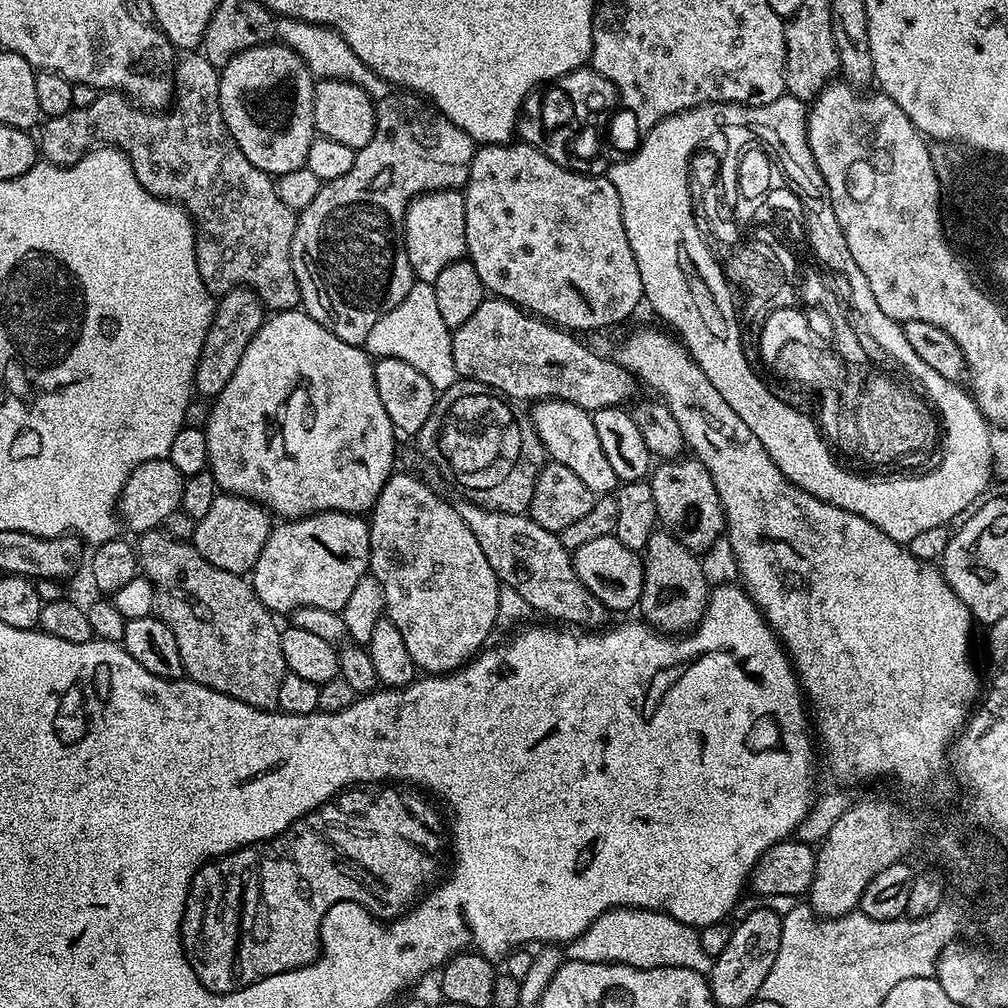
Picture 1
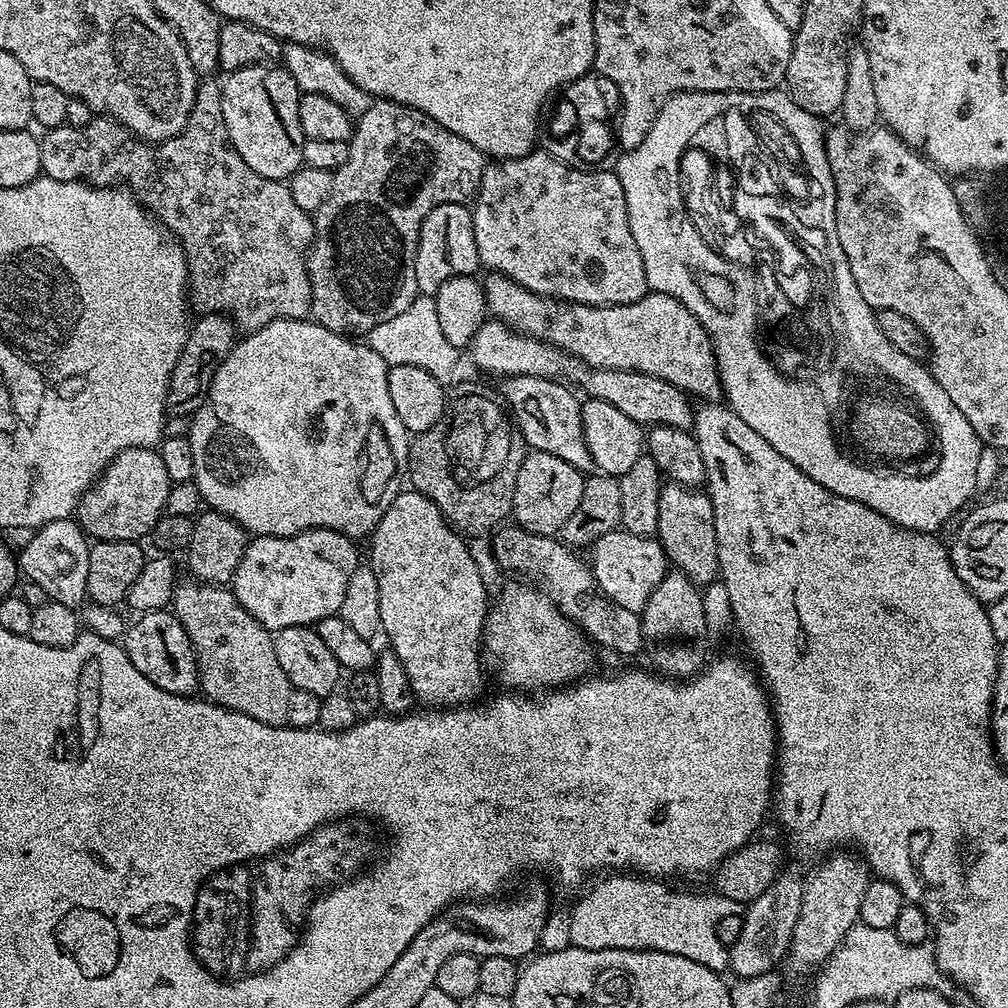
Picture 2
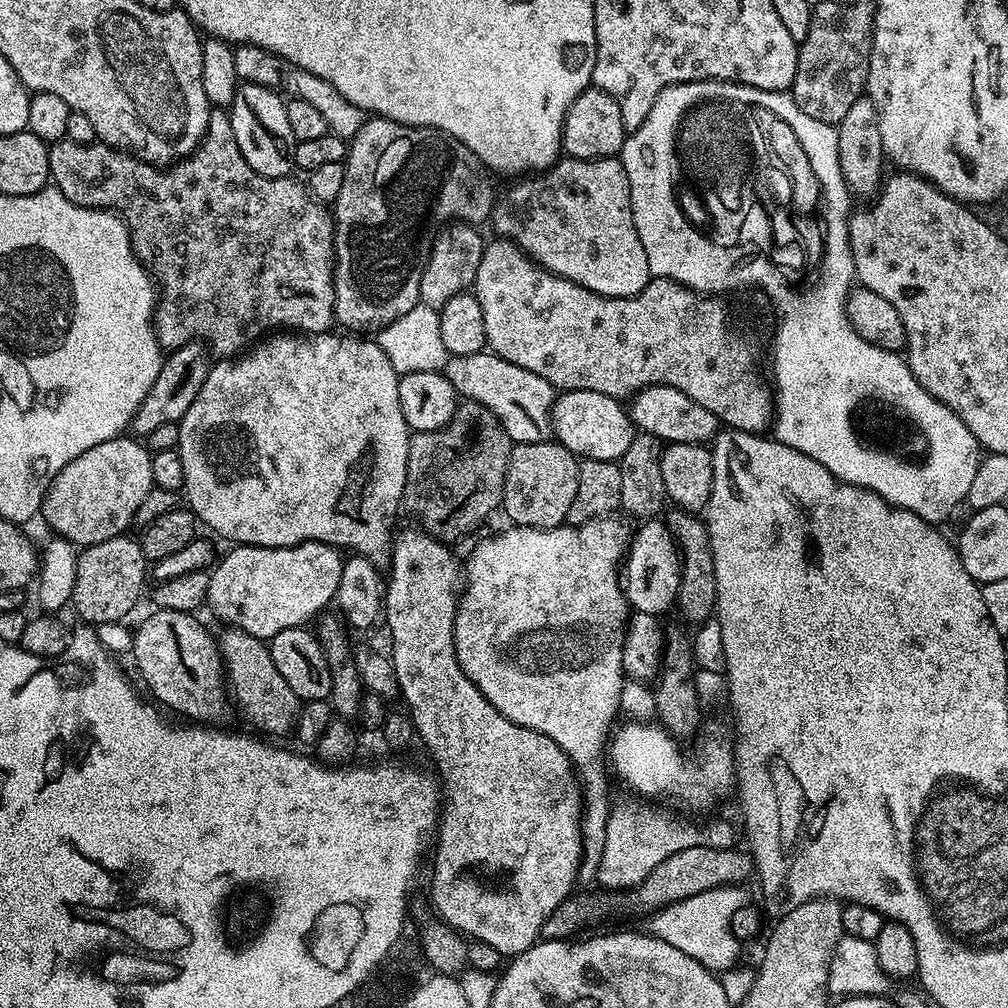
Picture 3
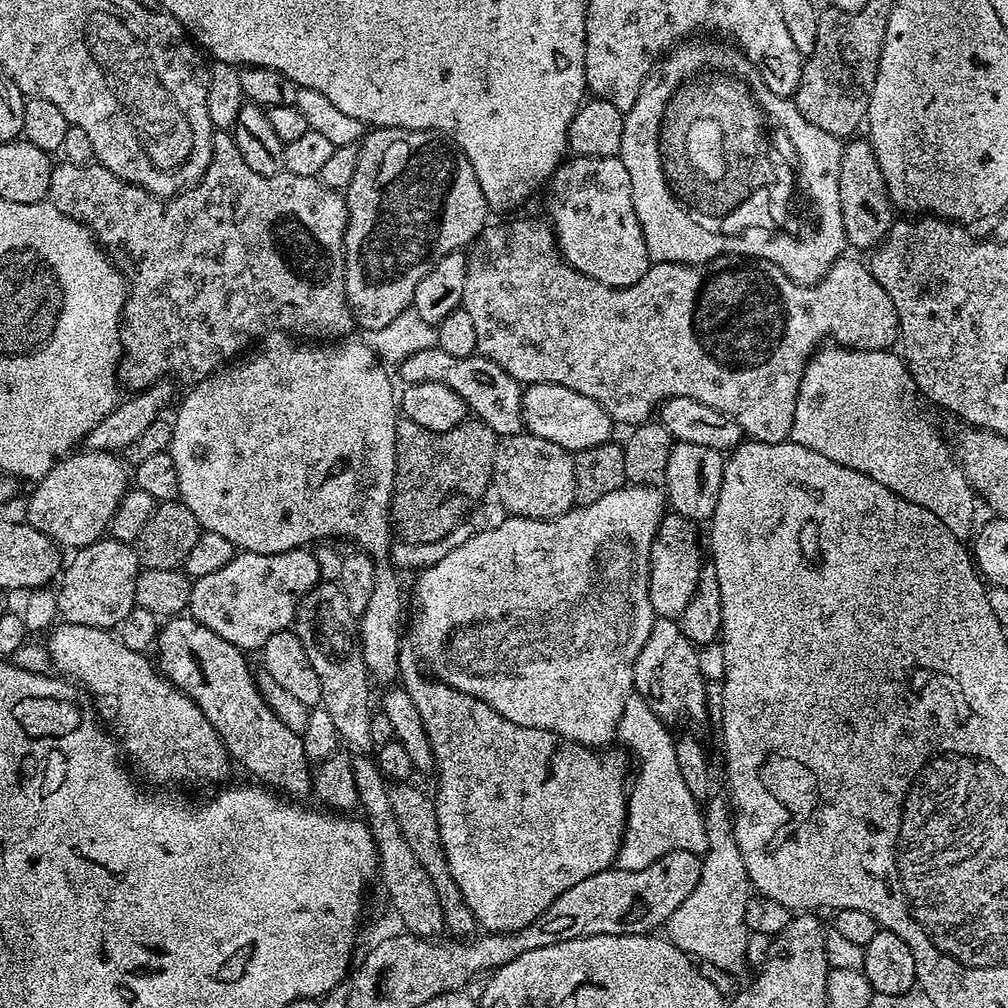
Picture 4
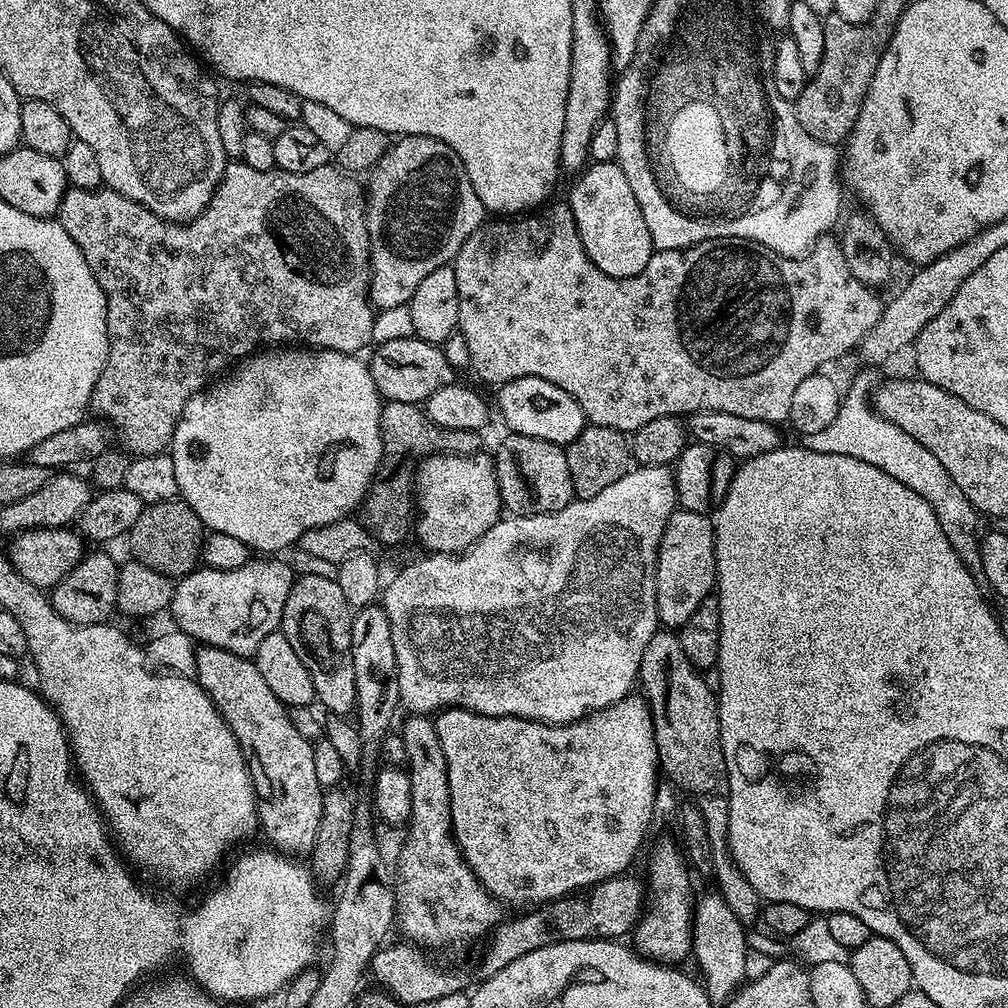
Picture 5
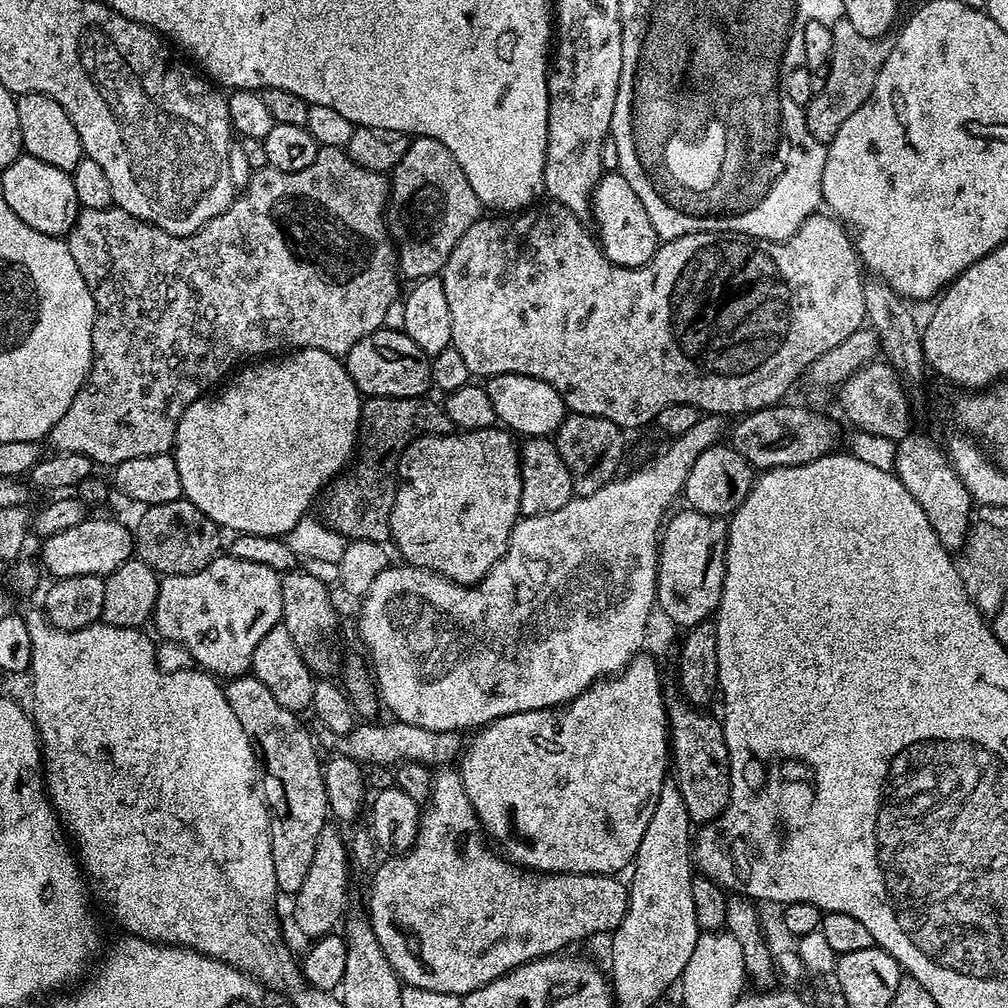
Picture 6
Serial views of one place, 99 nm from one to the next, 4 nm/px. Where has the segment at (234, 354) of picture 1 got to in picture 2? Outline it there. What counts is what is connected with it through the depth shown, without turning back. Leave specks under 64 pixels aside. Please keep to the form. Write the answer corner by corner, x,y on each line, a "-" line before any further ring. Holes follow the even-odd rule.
214,312
203,313
200,321
193,323
188,329
186,346
174,366
174,374
170,374
168,383
167,411
174,416
191,416
206,402
210,382
214,382
214,374
218,366
228,357
228,351
238,339
238,329
227,315

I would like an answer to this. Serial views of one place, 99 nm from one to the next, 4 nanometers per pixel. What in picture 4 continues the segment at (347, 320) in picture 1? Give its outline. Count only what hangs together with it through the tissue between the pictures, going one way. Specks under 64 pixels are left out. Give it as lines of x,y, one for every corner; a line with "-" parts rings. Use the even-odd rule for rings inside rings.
373,127
358,145
360,157
346,189
348,225
344,231
344,289
353,321
361,329
386,326
412,307
418,282
446,254
467,249
489,223
490,209
470,158
443,135
422,128

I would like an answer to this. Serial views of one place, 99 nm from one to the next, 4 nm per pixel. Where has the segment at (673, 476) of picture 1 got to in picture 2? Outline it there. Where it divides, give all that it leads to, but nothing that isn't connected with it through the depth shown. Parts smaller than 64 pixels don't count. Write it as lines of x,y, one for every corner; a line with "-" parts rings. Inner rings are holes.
671,482
665,483
658,498
656,536
664,547
671,567
684,574
690,582
697,586
707,586
718,579
718,534
714,528
714,506
707,491

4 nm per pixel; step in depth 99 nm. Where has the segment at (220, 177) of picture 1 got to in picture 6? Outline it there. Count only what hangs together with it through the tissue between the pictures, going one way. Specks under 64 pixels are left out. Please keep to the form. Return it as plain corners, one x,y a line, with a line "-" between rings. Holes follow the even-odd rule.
321,147
314,162
310,162
306,170
283,172
269,167
255,169
250,182
233,199
232,205
190,236
170,234
166,230
159,229
156,224
148,224
138,217
132,217
126,214
126,210
115,206
102,210
81,208
66,239
70,254
74,254
74,262
78,262
78,270
82,270
82,278
86,278
90,286
90,294
96,303
96,313
100,316
100,324
94,322
96,347
92,349
92,353
100,352
100,360
92,360
96,372
92,370
88,372
88,377
84,380
88,388
83,385
81,387
84,392
79,389
78,394
74,394
70,410
66,410
66,414
62,414
62,418
58,418
56,425
48,431
47,443
52,443
56,447
53,449
60,454
80,453
91,456
93,465
96,466
100,464
115,466
127,460
163,456
173,451
178,422
184,411
205,395
211,389
208,388
211,384
219,385
229,375
228,367
235,360
248,362
253,358
264,358
269,354
279,353
281,350
301,348
317,348
337,358
347,357
354,342
384,327
383,318
386,310
401,295
402,280
397,272
396,245
388,235
386,223
389,191
389,181
381,173
358,166
348,157
345,149
-
120,360
124,360
124,364
152,364
152,368
148,368
152,376
132,376
132,368
128,368
128,376
124,376
124,380
140,380
140,384
116,384
116,380
120,380
120,376
116,376
116,372
120,372
120,368
116,368

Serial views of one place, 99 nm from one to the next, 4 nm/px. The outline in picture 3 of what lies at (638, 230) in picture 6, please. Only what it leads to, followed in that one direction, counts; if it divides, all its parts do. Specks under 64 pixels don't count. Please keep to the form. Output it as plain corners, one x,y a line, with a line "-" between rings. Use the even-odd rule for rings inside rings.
560,158
543,174
521,180
524,180
521,184
506,189
504,196
495,197
490,224
496,227
497,237
511,241
541,268
600,296
633,296
653,279
646,250
642,250
642,238
638,238
638,230
634,226
630,182
620,158

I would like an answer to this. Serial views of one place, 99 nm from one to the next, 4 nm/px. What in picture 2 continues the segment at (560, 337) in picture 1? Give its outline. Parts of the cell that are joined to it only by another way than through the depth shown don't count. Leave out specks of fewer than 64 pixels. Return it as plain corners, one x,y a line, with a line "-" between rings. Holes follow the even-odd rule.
495,318
485,319
484,325
474,334
470,345
472,360
484,372
493,372
499,378
509,376
541,376
547,380
559,380
575,386
585,397
610,402
617,410
622,410
626,418
641,426
659,426
689,431
692,427
695,409
687,393
678,386
662,378
654,378
641,372
626,370
606,370
590,368
581,360
568,355
561,348
536,340
532,336
523,336
514,332
508,325

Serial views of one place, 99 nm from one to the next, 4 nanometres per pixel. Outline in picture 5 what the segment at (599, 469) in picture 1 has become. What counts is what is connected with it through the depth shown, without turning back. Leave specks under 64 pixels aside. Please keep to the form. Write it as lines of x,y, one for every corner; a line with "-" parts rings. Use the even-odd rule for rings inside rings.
415,335
396,338
394,341
382,341
371,352
372,360
369,359
367,365
372,372
374,386
385,401
423,405
430,398
430,394
434,394
434,390
457,383
457,369
452,368
450,362
446,362
443,347
417,340

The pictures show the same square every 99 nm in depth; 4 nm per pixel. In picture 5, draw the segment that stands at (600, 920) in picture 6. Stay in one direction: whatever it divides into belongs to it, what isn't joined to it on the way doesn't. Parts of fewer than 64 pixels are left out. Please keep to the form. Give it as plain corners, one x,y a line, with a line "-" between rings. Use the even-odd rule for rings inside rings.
428,714
405,717
398,734
406,746
412,817
406,825
408,837
400,848
396,866
394,862
394,924
398,930
400,927
405,941
425,950
464,948
475,940
483,941
505,919
505,909
470,870
452,834
446,754
442,742
438,742
433,717

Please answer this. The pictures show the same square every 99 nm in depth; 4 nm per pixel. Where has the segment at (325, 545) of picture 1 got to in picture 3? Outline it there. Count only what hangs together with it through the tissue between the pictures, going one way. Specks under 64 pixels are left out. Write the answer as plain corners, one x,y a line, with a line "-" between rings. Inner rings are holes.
307,540
289,548
263,548
247,544
229,549
228,556
221,555
211,569
210,595
206,604
209,609
212,607
218,619
229,620
226,622
233,628
242,628
246,634
259,638
270,638
274,634
282,634
284,628
301,627
302,622
308,622
304,620
318,615
324,604
331,605
336,599
338,578
345,557
331,546
317,540

